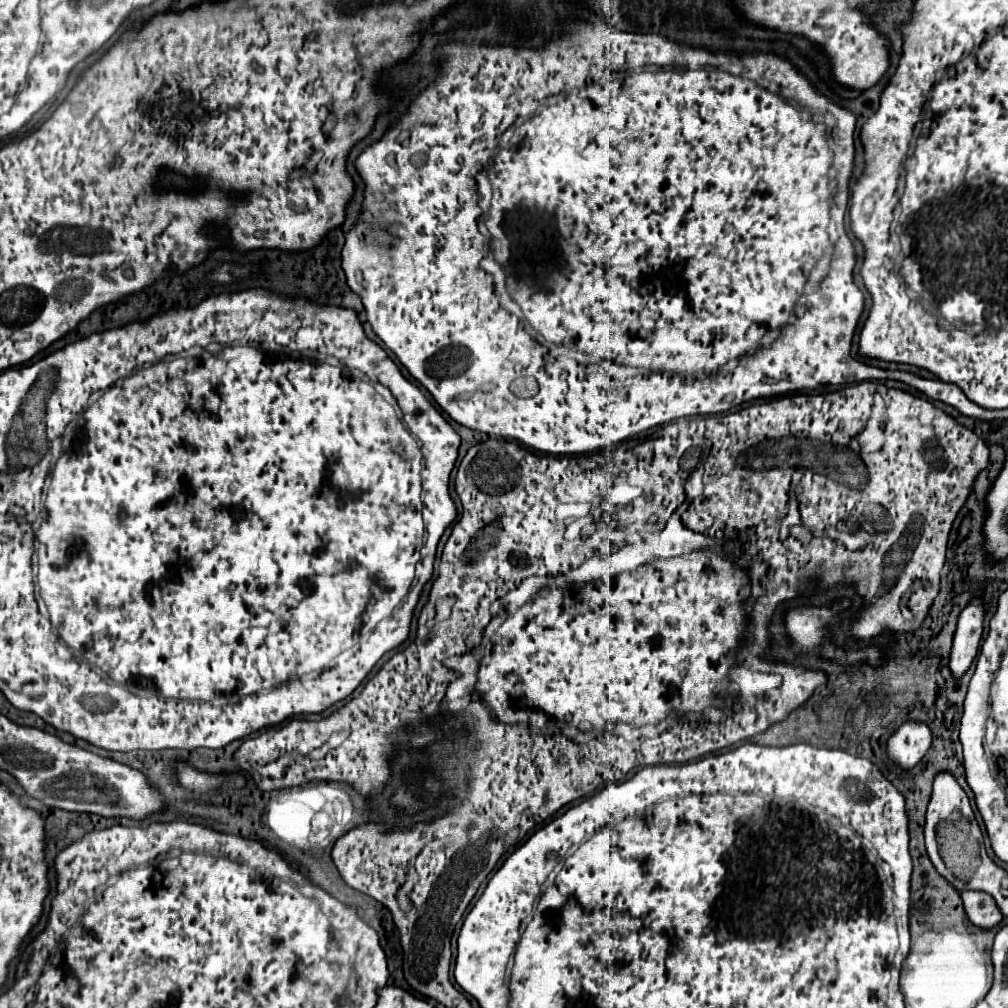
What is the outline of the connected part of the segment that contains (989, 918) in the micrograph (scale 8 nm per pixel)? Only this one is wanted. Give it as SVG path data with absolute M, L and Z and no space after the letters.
M965 889L961 893L961 899L963 899L963 905L965 905L967 917L977 927L991 929L1003 919L1003 915L999 913L999 907L995 905L995 899L989 893L979 893L979 891L973 891L973 889Z

